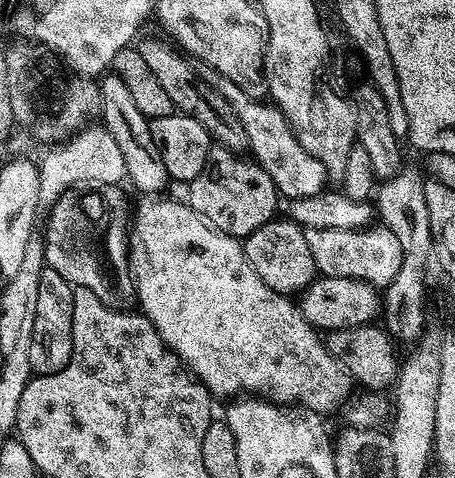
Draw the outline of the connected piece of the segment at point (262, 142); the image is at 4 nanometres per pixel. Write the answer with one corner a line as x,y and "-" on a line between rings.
216,76
214,83
216,89
222,94
222,98
226,98
230,106
234,106
234,114
242,118
242,126
246,126
246,138
251,155
256,163
266,170
266,174
274,178
274,186
281,197
289,201
302,200
319,196
325,191
327,184
324,183
329,183
330,180
327,170
322,166
322,162
318,162
318,158
314,158
314,154
306,151
302,142
298,142
288,120
275,103
263,104
265,102
263,99
246,94
246,90
238,90
238,86
230,82
230,78

